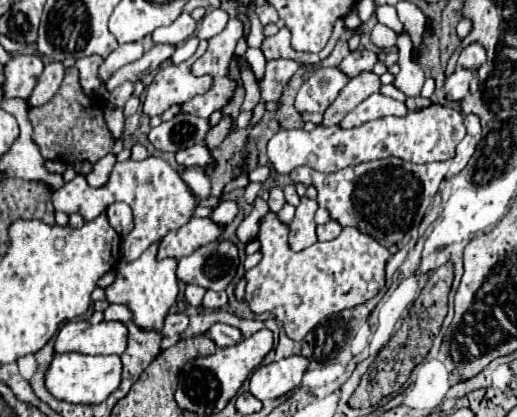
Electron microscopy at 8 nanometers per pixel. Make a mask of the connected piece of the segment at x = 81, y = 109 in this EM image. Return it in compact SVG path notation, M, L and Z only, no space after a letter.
M67 68L65 78L57 94L41 108L29 110L29 122L33 126L33 142L39 146L39 152L47 160L59 160L73 164L77 160L97 162L113 148L113 138L107 130L103 118L103 100L89 98L79 86L77 68Z

